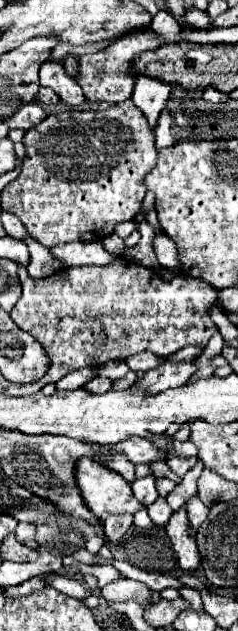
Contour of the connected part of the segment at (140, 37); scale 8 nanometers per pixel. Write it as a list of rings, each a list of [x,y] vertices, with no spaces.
[[[140,29],[140,31],[132,31],[128,35],[122,35],[120,39],[114,39],[102,51],[80,55],[80,71],[76,71],[76,83],[82,87],[84,97],[88,101],[108,101],[108,103],[122,103],[122,101],[130,99],[135,82],[132,71],[134,57],[144,51],[152,51],[158,45],[160,45],[160,41],[156,39],[156,33],[152,29]]]

